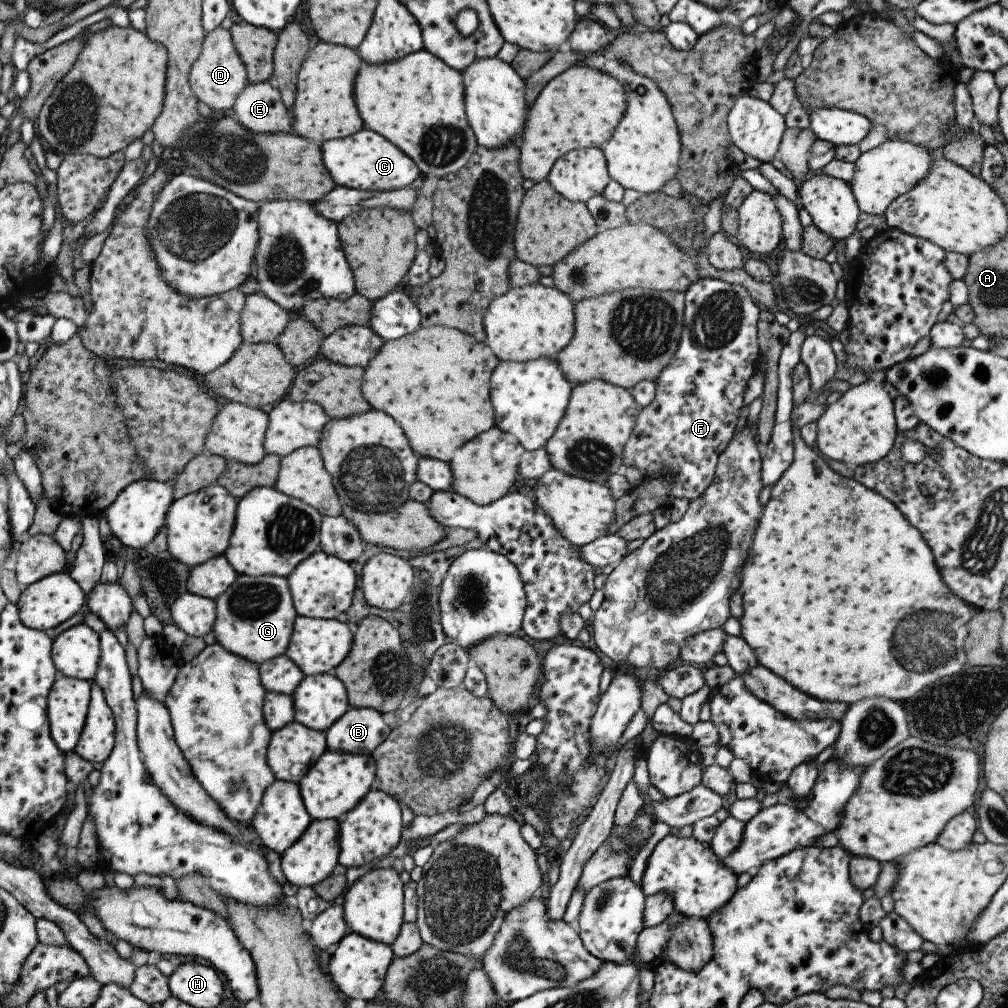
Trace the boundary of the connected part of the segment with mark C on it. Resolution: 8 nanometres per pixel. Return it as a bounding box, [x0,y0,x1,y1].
[319,129,420,191]

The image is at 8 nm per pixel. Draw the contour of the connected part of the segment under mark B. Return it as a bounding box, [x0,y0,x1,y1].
[325,707,390,755]

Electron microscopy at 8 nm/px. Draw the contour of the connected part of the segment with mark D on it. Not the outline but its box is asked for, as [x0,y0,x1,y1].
[189,26,247,110]

